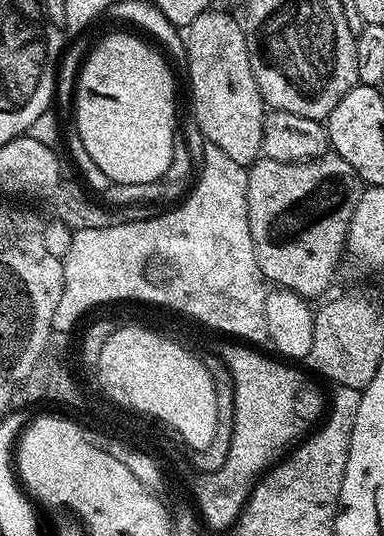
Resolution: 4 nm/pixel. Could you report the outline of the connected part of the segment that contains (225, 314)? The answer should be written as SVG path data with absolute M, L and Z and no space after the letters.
M212 145L204 149L205 160L202 163L200 160L197 184L195 179L193 192L191 187L184 196L185 203L178 202L174 211L166 210L150 220L74 231L71 253L67 253L63 261L65 295L57 309L57 327L69 327L82 308L97 303L97 300L112 299L118 302L138 299L141 303L154 303L157 307L170 307L181 315L190 315L203 326L222 331L225 337L249 345L261 345L261 342L264 344L268 340L267 316L263 313L267 283L255 257L255 245L251 241L251 229L247 221L248 170L241 167L239 161L231 161L223 149Z

